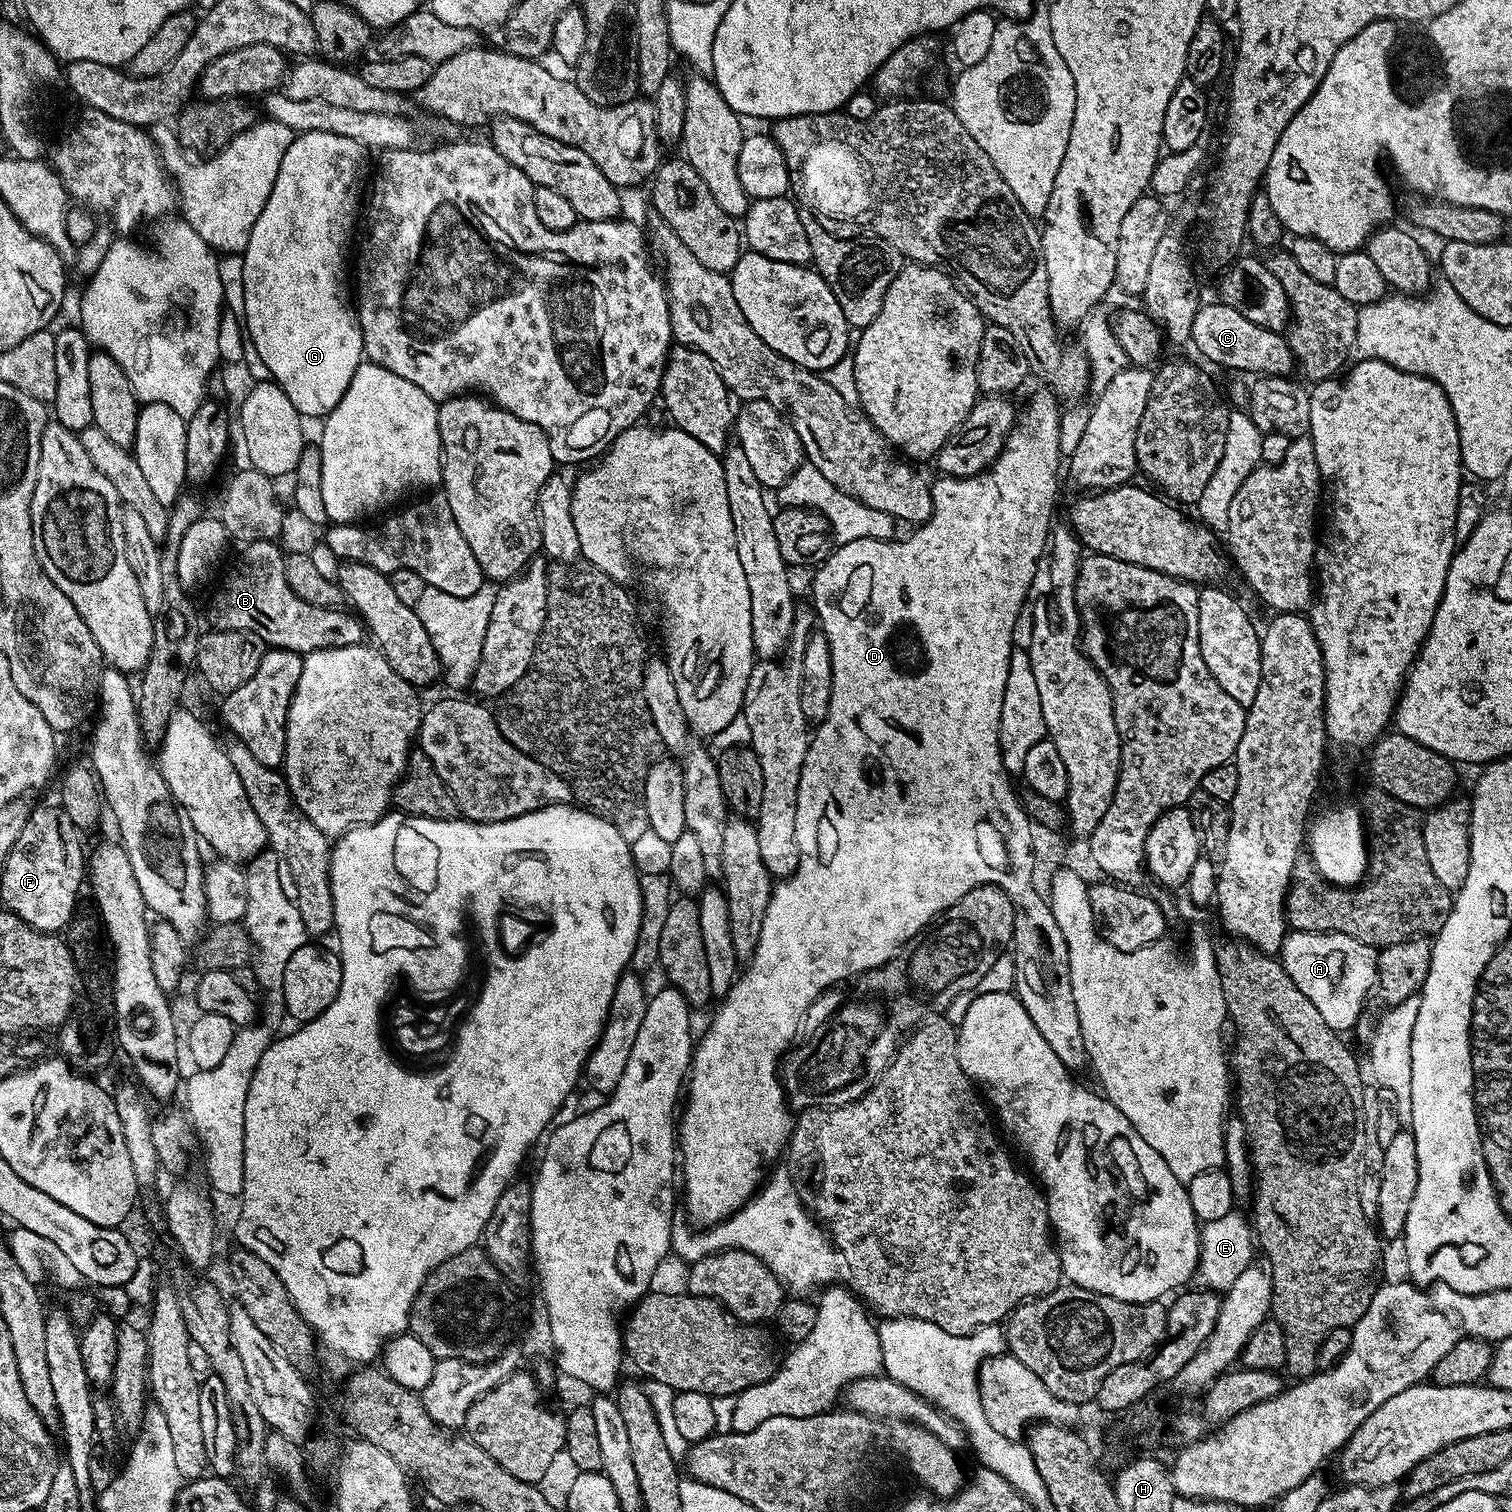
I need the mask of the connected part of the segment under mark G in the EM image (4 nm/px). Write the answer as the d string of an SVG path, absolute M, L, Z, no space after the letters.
M302 132L291 142L290 150L286 150L282 158L282 166L278 170L278 178L274 182L274 190L270 190L270 198L258 214L258 222L254 222L252 231L248 233L248 244L242 253L244 257L243 281L245 283L245 316L242 319L243 327L246 329L247 339L250 341L251 349L256 350L256 356L268 367L269 377L273 381L279 376L284 376L284 383L280 386L290 398L290 402L300 411L301 417L320 416L327 417L328 413L338 406L342 394L350 386L350 378L354 378L354 370L362 363L364 356L364 335L360 329L357 309L348 301L348 288L350 292L350 260L348 264L348 239L356 228L356 215L362 212L362 196L360 191L365 191L364 167L368 164L369 153L354 138L342 138L342 134L330 134L329 132Z

